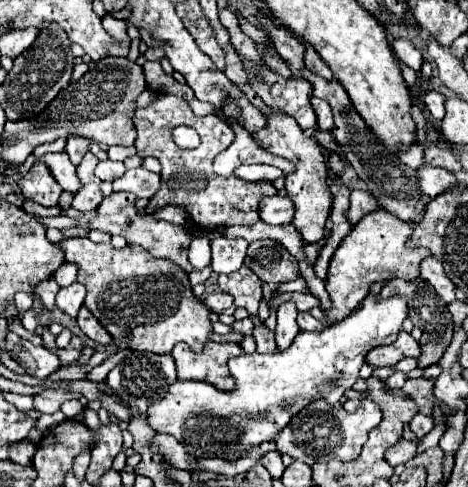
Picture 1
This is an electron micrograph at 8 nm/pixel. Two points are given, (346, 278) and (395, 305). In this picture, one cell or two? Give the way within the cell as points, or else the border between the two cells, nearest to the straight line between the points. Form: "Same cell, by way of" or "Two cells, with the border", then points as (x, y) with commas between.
Two cells, with the border (361, 305), (361, 302), (363, 302), (365, 296), (367, 296), (367, 294), (370, 293)

